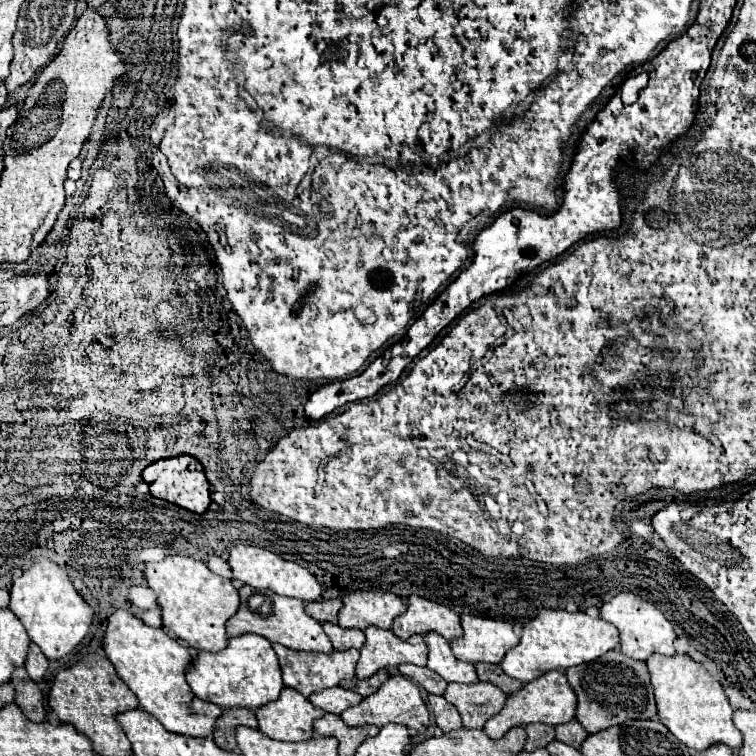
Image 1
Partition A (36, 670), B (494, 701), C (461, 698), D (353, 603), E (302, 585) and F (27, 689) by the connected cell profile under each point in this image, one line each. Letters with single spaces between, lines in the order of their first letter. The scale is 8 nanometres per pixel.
A
B C
D
E
F

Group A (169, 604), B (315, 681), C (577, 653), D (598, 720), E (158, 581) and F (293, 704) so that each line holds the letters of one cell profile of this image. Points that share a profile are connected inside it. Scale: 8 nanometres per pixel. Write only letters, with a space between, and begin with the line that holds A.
A E
B
C
D
F

